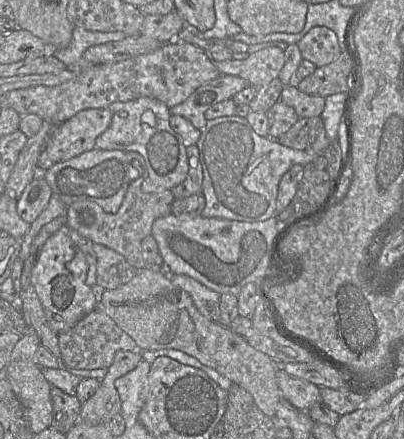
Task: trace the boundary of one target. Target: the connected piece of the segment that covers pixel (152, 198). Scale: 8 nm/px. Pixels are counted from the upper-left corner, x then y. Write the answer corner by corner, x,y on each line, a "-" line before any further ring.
131,172
131,180
125,196
120,204
119,209
114,213
106,212
100,205
93,201
81,200
67,205
65,210
66,226
75,230
81,236
88,238
94,243
102,244
118,252
133,266
136,270
141,270
148,266
141,247
142,240
151,235
154,221
160,217
171,213
171,205
175,199
171,190
162,190
154,193
145,193
141,190
141,183
144,175
135,175

